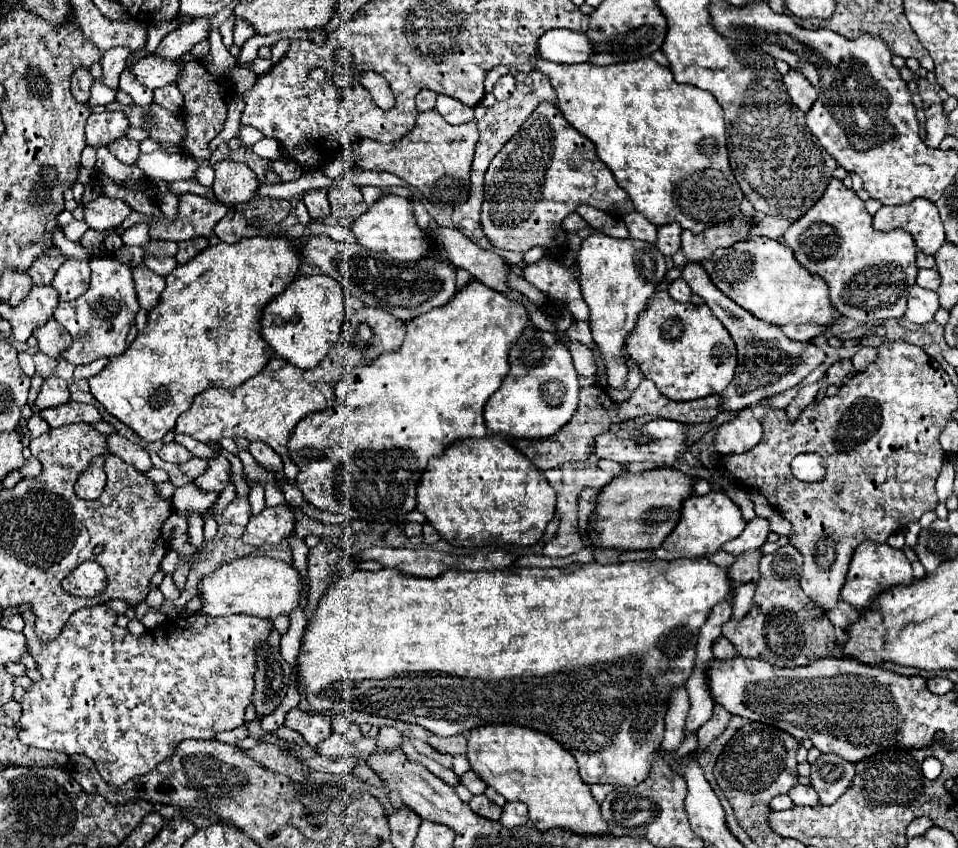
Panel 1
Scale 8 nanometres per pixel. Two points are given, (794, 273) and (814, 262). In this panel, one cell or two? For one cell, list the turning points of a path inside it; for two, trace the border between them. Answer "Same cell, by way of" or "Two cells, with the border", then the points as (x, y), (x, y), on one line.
Two cells, with the border (781, 241), (792, 250), (794, 257), (800, 262), (802, 267), (806, 268), (808, 273), (817, 275), (826, 282), (831, 304), (839, 313), (839, 316)

